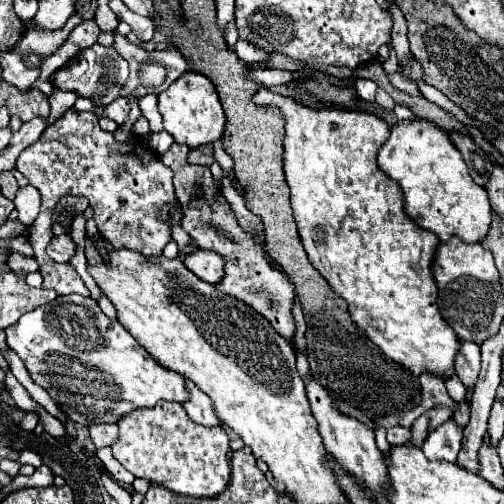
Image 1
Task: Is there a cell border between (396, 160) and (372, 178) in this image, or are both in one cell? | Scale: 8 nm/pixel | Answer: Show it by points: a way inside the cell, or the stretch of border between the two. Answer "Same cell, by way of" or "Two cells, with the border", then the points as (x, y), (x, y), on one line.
Two cells, with the border (391, 127), (390, 137), (384, 142), (384, 145), (378, 152), (377, 163), (380, 170), (386, 176), (389, 176), (400, 185), (403, 192), (403, 205)

